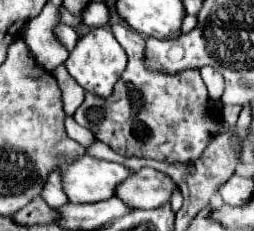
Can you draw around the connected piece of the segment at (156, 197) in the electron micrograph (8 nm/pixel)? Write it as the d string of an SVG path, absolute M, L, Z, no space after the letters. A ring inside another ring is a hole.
M142 168L116 186L116 196L130 208L156 208L170 200L174 186L176 184L166 174Z

